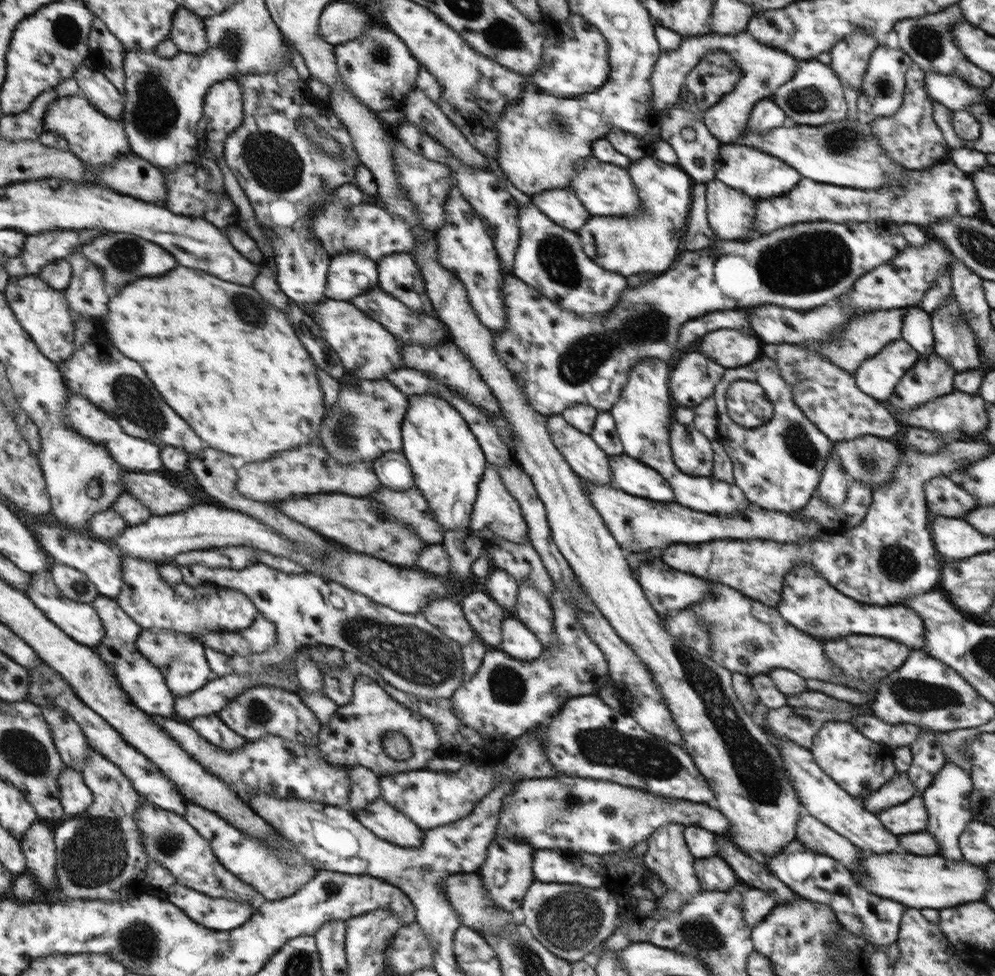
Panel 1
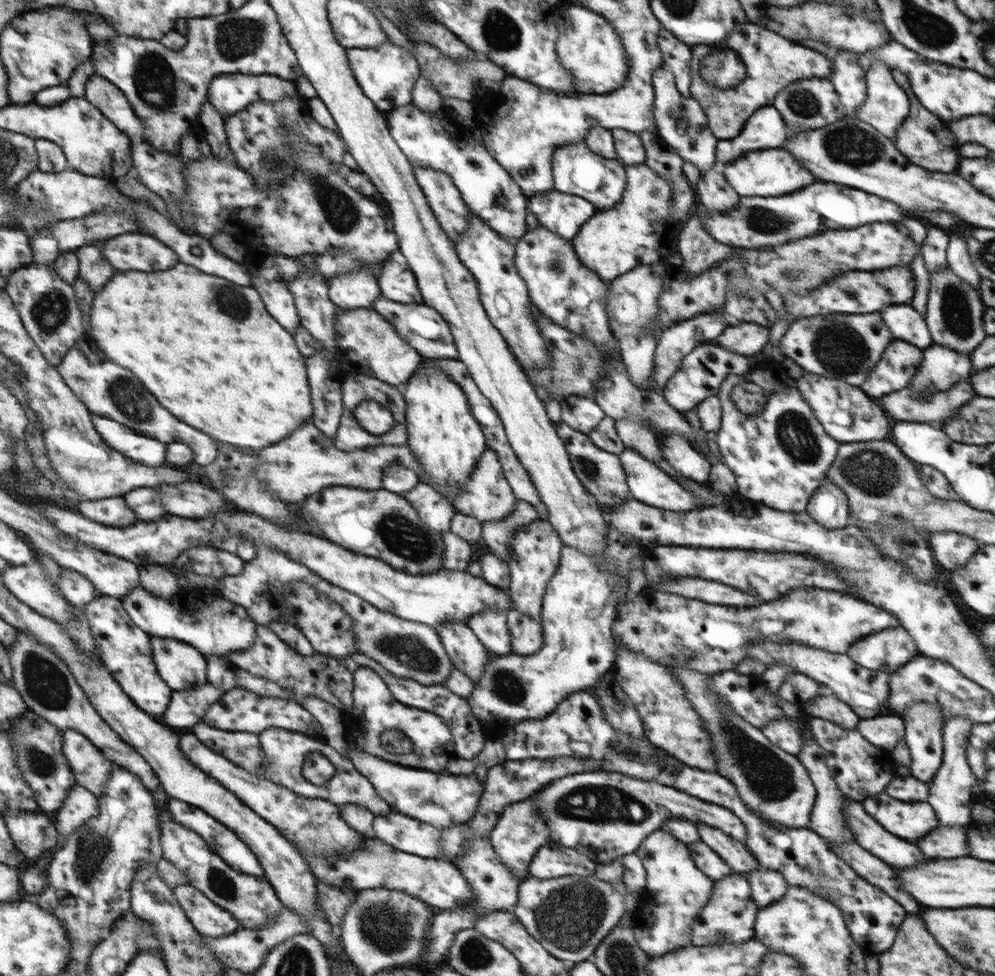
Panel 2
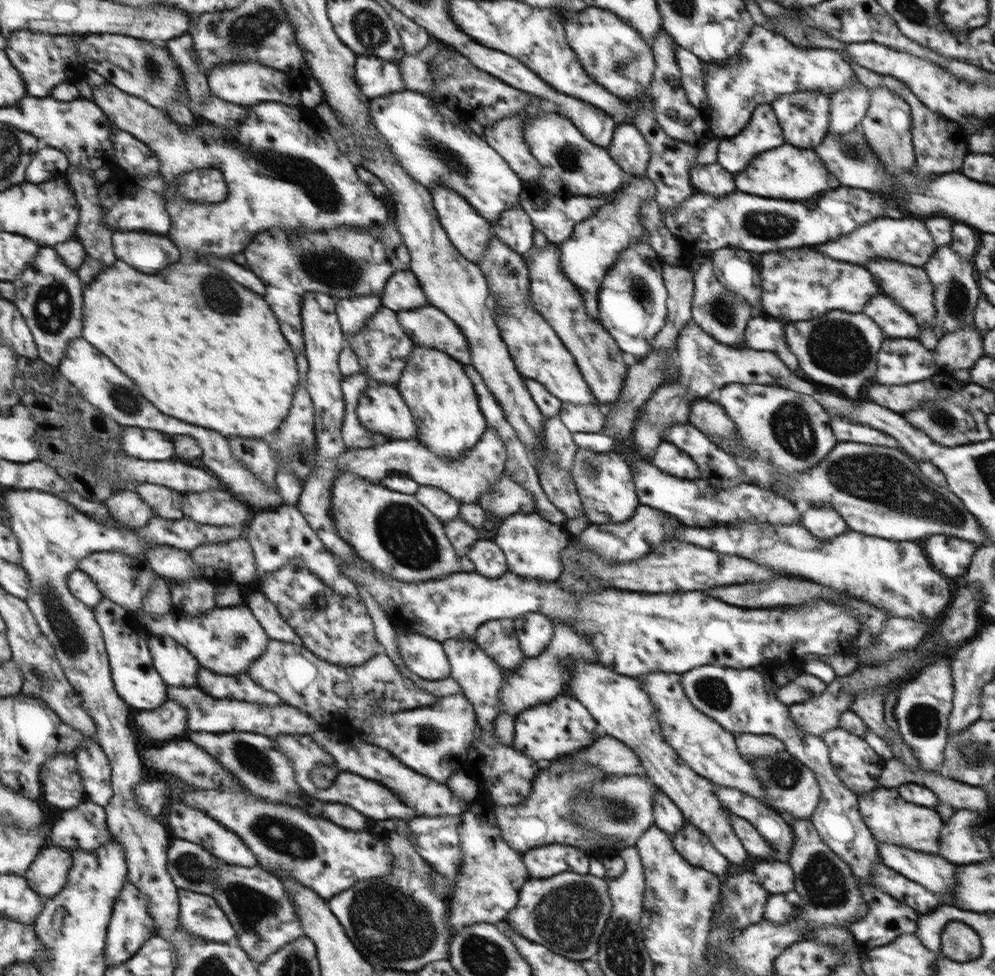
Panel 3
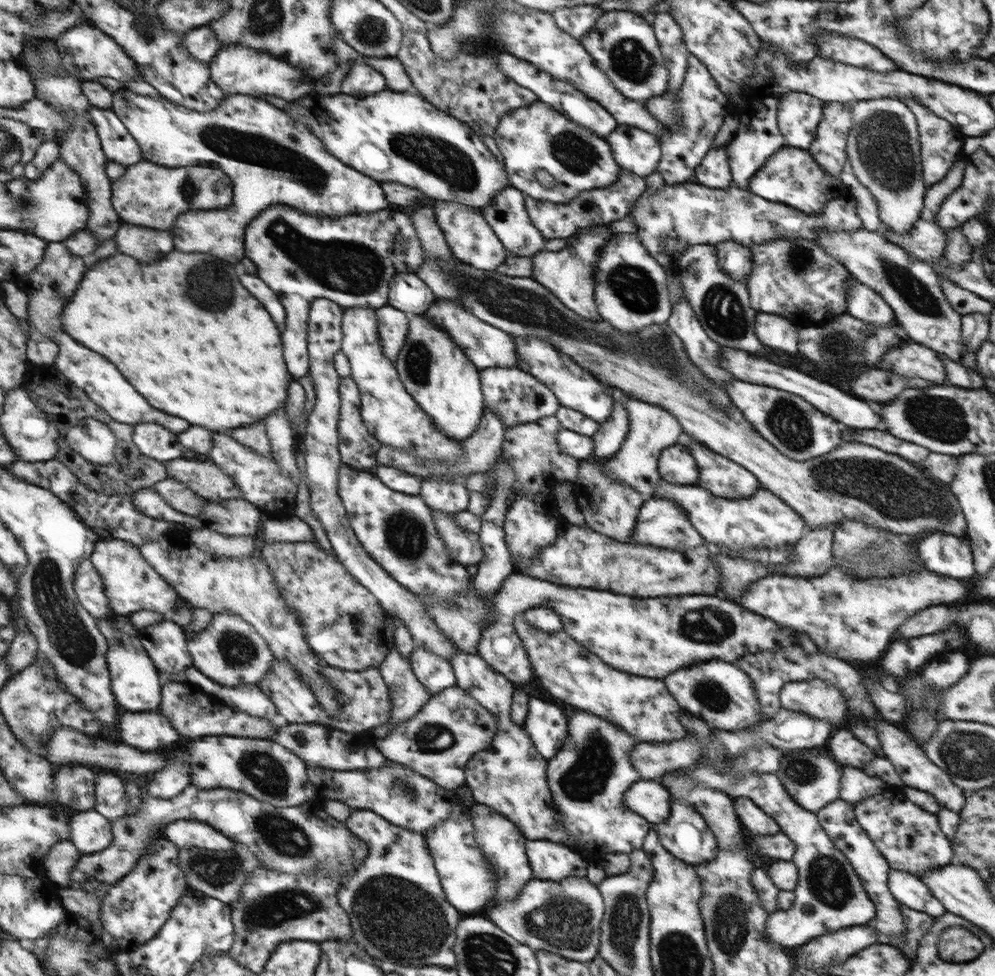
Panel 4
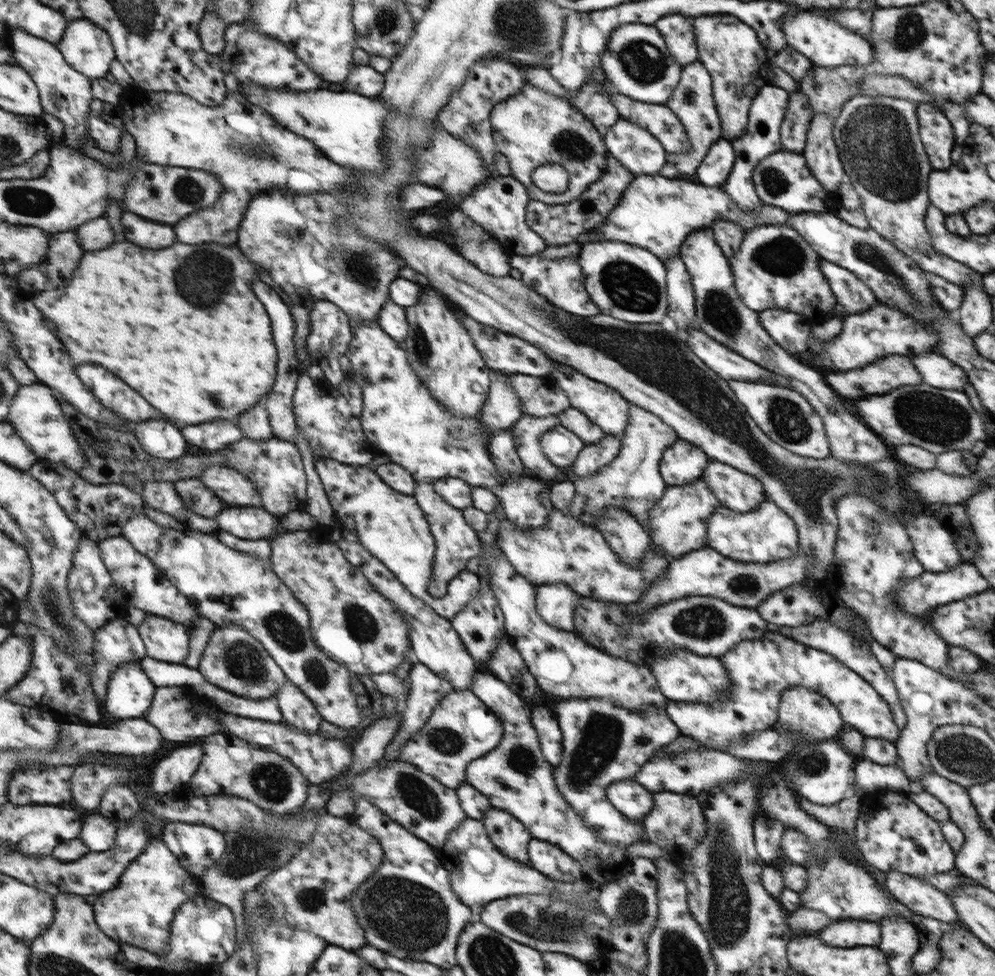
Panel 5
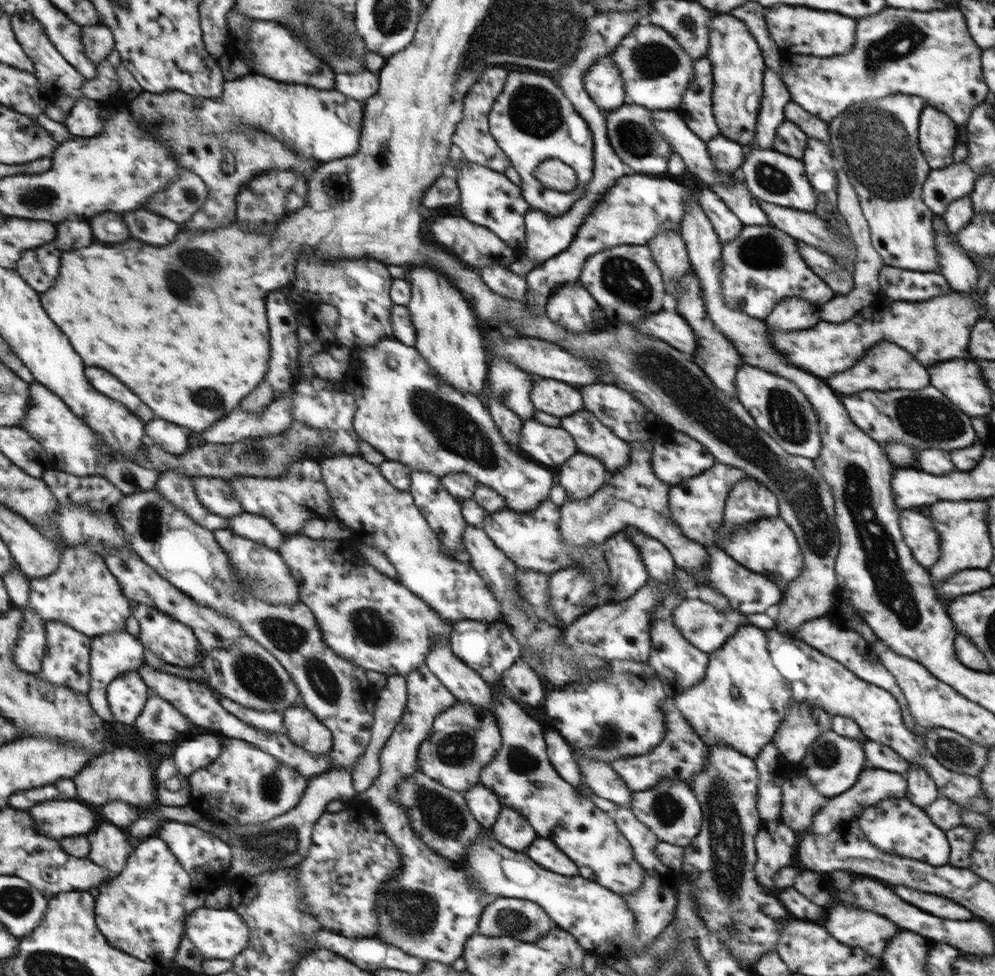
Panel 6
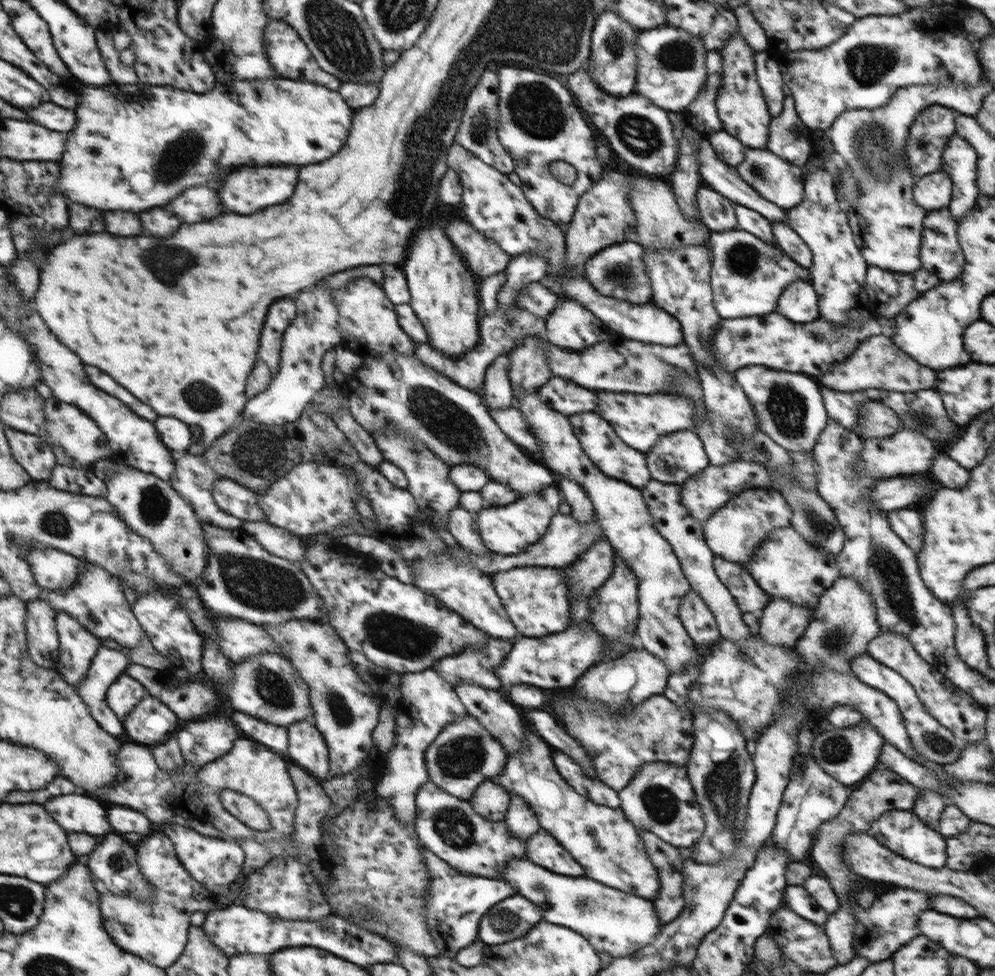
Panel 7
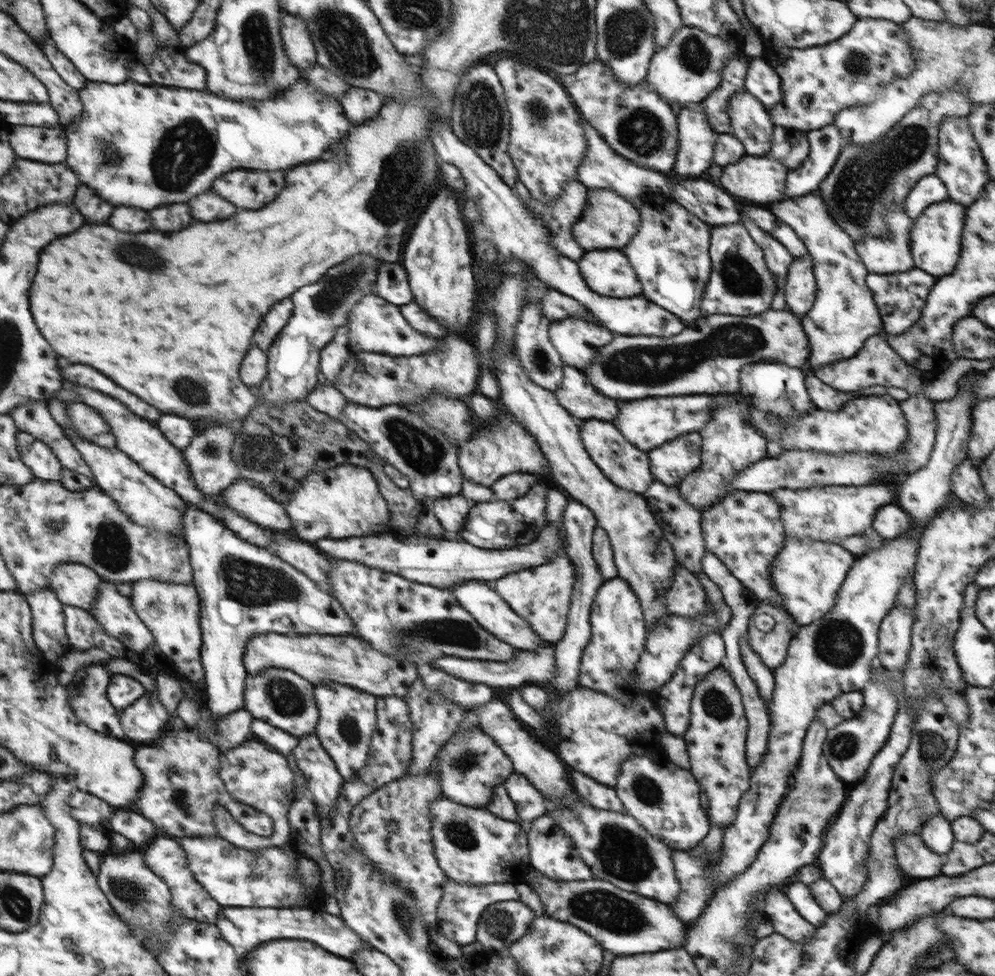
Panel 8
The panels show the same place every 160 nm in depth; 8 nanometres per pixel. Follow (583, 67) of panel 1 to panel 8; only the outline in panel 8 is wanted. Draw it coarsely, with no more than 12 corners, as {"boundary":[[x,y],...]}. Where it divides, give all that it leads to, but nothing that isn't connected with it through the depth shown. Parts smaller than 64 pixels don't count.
{"boundary":[[679,27],[650,58],[646,83],[665,102],[718,88],[737,41]]}

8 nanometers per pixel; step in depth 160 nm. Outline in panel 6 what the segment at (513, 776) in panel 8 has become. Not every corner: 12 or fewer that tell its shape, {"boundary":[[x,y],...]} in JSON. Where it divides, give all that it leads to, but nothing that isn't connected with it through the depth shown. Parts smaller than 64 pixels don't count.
{"boundary":[[500,809],[489,831],[497,842],[520,853],[537,836],[526,818]]}

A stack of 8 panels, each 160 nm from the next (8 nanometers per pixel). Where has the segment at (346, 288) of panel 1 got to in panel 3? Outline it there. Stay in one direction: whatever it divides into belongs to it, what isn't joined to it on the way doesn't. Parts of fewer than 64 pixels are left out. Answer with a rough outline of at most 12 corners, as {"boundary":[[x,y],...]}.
{"boundary":[[339,297],[338,317],[347,346],[382,307],[381,298]]}

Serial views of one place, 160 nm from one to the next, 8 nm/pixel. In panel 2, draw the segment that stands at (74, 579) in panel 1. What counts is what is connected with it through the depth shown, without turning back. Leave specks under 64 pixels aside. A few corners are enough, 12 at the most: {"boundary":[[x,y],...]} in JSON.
{"boundary":[[62,570],[58,587],[68,602],[85,608],[101,592],[84,574]]}

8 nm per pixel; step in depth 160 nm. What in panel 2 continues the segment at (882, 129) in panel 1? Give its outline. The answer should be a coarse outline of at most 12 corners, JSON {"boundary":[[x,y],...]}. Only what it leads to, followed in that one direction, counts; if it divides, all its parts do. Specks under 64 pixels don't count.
{"boundary":[[900,70],[908,98],[894,146],[929,172],[954,173],[960,161],[945,121],[928,111]]}

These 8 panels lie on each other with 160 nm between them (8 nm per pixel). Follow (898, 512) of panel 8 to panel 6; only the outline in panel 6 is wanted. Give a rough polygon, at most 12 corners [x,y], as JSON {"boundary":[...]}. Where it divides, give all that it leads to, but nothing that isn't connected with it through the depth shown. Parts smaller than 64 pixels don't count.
{"boundary":[[898,514],[903,542],[926,568],[940,557],[940,542],[925,514]]}

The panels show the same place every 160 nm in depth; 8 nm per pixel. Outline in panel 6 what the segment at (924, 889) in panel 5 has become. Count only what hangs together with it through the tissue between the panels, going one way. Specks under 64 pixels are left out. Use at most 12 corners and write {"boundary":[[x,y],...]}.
{"boundary":[[892,886],[907,904],[947,920],[971,920],[947,898]]}

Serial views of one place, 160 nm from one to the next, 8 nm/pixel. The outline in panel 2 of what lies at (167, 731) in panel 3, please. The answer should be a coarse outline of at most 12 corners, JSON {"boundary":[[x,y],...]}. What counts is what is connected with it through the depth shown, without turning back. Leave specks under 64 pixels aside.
{"boundary":[[208,682],[199,690],[174,691],[170,727],[191,728],[203,720],[225,690]]}

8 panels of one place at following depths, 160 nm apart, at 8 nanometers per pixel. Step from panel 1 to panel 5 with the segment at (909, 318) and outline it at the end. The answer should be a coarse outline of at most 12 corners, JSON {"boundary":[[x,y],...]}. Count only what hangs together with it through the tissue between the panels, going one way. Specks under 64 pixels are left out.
{"boundary":[[821,260],[838,308],[859,314],[876,304],[849,270]]}

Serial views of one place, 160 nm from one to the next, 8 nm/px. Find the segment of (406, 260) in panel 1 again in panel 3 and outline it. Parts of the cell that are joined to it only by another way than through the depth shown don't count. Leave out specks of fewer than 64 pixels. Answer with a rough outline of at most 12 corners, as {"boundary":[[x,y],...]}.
{"boundary":[[409,270],[395,271],[380,296],[393,312],[427,304]]}

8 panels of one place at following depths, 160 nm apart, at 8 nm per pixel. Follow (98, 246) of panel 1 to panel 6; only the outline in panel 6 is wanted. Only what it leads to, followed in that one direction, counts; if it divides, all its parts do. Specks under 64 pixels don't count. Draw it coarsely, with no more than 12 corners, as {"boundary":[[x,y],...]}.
{"boundary":[[147,210],[123,216],[135,238],[165,246],[177,222]]}

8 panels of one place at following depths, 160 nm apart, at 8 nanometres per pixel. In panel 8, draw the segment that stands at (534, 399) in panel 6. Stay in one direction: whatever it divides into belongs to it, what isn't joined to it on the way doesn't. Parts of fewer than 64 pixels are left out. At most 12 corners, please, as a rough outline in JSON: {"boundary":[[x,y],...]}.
{"boundary":[[563,366],[552,394],[577,421],[612,423],[615,399],[599,394],[581,371]]}

